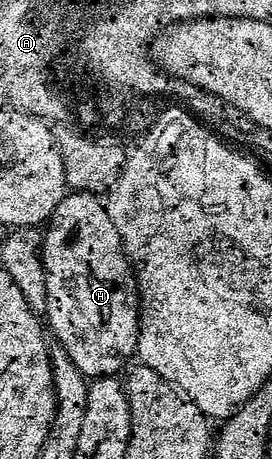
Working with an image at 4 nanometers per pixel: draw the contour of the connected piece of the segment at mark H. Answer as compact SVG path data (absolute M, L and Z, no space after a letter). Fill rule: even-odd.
M70 192L67 199L48 218L49 230L44 230L43 233L47 283L47 307L44 316L53 320L56 344L65 348L75 367L79 367L79 371L89 379L117 375L122 372L121 368L126 368L125 360L129 356L132 358L137 348L139 324L137 278L131 275L129 258L125 255L115 223L109 218L108 208L96 200L99 201L91 193Z

